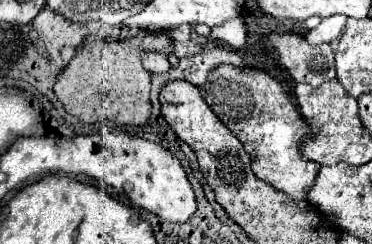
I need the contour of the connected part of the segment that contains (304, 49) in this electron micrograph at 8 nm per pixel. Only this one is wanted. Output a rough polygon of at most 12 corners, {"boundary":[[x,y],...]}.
{"boundary":[[270,34],[296,82],[322,86],[336,76],[328,44]]}

